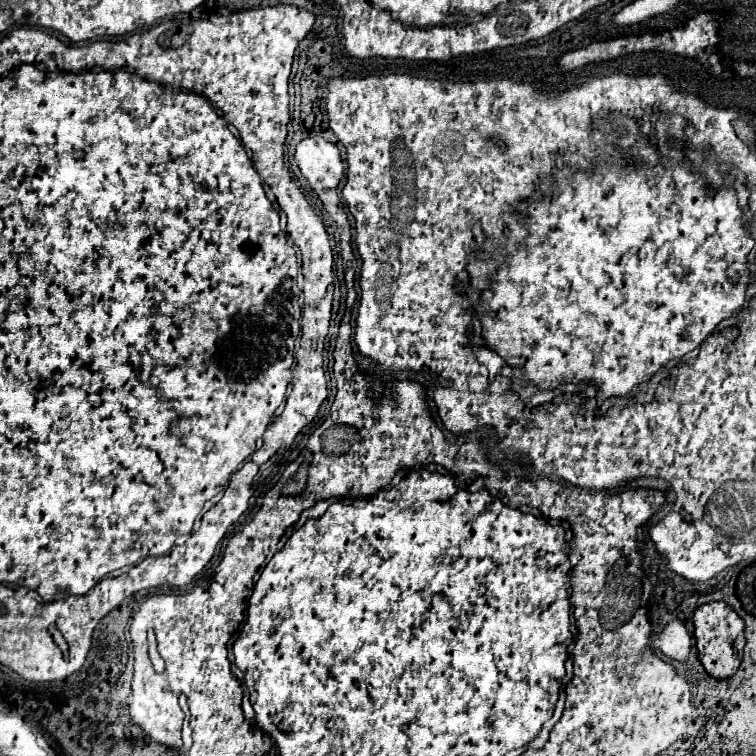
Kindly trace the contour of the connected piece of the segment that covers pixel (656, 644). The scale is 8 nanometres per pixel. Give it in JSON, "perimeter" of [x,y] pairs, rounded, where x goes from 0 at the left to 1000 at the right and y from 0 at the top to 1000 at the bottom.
{"perimeter":[[[902,820],[884,823],[862,847],[862,857],[873,860],[878,868],[889,873],[907,873],[913,854],[915,854],[915,847]]]}

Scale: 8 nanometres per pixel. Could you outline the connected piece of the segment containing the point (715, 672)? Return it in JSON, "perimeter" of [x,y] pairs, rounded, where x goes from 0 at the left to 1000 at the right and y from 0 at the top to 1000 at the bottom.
{"perimeter":[[[937,796],[918,807],[915,823],[918,823],[921,860],[923,860],[923,870],[931,881],[931,886],[944,897],[966,897],[979,881],[976,865],[981,862],[981,857],[987,852],[981,817],[960,796]]]}

